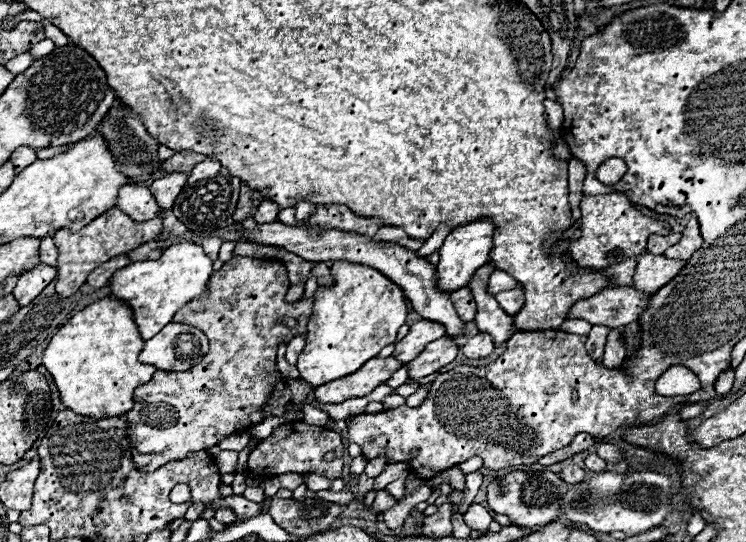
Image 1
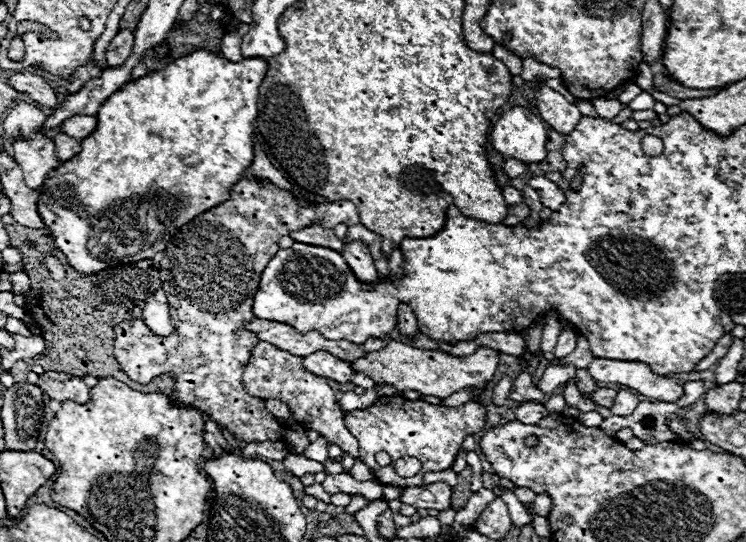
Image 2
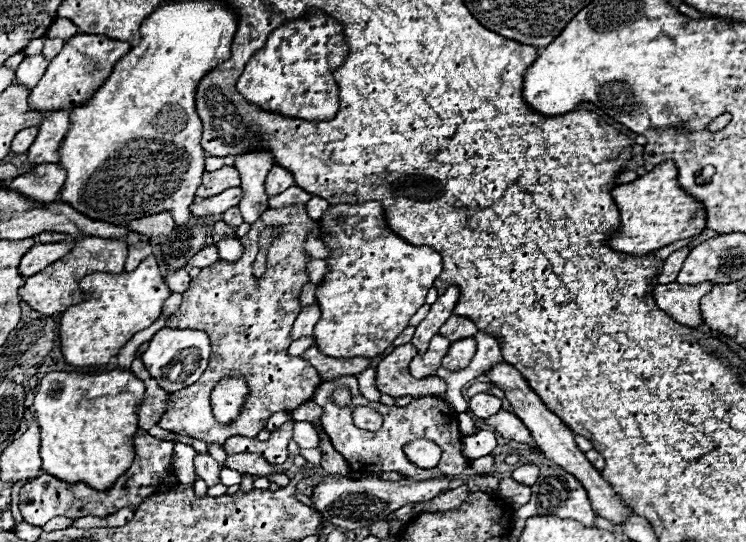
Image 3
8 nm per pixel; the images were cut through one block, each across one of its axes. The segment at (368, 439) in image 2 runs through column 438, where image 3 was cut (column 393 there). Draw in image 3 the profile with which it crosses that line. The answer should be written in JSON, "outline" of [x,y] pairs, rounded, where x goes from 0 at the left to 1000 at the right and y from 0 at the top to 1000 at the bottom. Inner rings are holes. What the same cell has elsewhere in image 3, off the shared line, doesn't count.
{"outline":[[[458,694],[458,697],[450,697],[445,705],[429,708],[424,727],[418,731],[418,738],[434,753],[432,790],[442,804],[448,827],[466,849],[466,856],[469,856],[469,863],[475,871],[483,871],[483,875],[493,875],[493,871],[539,871],[542,878],[550,878],[550,882],[558,878],[558,886],[576,886],[579,878],[617,878],[630,856],[627,845],[619,838],[619,812],[617,812],[611,760],[606,760],[606,753],[595,738],[568,731],[568,734],[552,738],[547,749],[539,749],[539,753],[536,749],[515,749],[509,742],[491,738],[480,723],[477,694]],[[445,708],[461,708],[469,720],[469,727],[472,727],[472,745],[469,749],[456,753],[456,749],[445,745]],[[480,745],[496,749],[496,753],[507,756],[515,768],[515,782],[512,782],[509,793],[491,797],[491,793],[483,793],[483,790],[477,790],[472,782],[472,756],[475,756],[472,749],[480,749]],[[558,808],[582,812],[592,827],[592,845],[590,845],[584,863],[568,867],[568,863],[560,863],[558,856],[552,856],[544,845],[544,838],[539,834],[539,823],[547,819],[550,812],[558,812]]]}

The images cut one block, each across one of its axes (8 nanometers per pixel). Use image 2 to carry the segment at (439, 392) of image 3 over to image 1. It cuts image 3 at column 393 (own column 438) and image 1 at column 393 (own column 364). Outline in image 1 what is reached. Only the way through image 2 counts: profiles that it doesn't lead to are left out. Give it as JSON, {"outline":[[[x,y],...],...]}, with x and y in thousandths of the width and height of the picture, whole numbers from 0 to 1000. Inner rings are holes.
{"outline":[[[501,657],[472,694],[461,694],[456,701],[432,708],[429,716],[421,720],[421,731],[426,742],[434,745],[456,745],[469,734],[485,734],[496,727],[501,716],[507,716],[509,708],[515,708],[536,675],[539,668],[531,664],[528,657],[520,661]]]}

